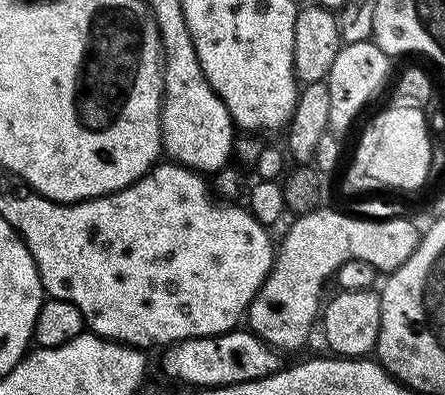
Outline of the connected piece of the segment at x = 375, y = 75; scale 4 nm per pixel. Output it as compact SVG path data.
M374 39L365 42L343 44L325 81L329 90L329 129L336 134L344 134L359 116L359 111L387 84L391 72L392 57L375 45Z

